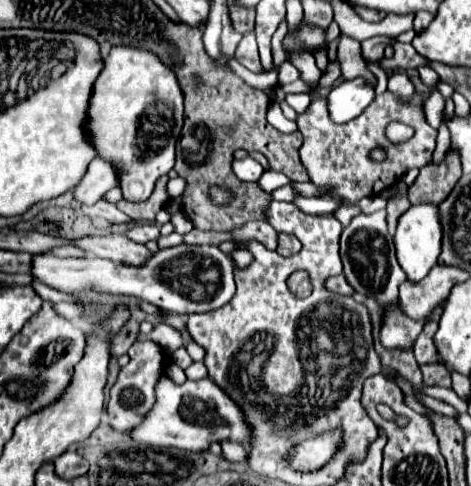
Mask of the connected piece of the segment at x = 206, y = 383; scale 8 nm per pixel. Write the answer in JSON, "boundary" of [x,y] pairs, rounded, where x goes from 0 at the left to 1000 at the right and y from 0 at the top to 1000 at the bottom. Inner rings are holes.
{"boundary":[[[346,772],[338,792],[333,792],[329,842],[308,858],[308,866],[304,866],[304,874],[295,874],[295,883],[278,887],[278,899],[287,907],[304,912],[304,916],[316,916],[316,920],[372,920],[372,924],[389,924],[389,928],[414,928],[414,932],[444,928],[448,912],[469,912],[478,903],[499,907],[499,912],[529,924],[533,895],[537,895],[537,879],[520,866],[516,842],[465,792],[456,792],[448,780],[393,784],[389,792],[372,792],[355,772]]]}

